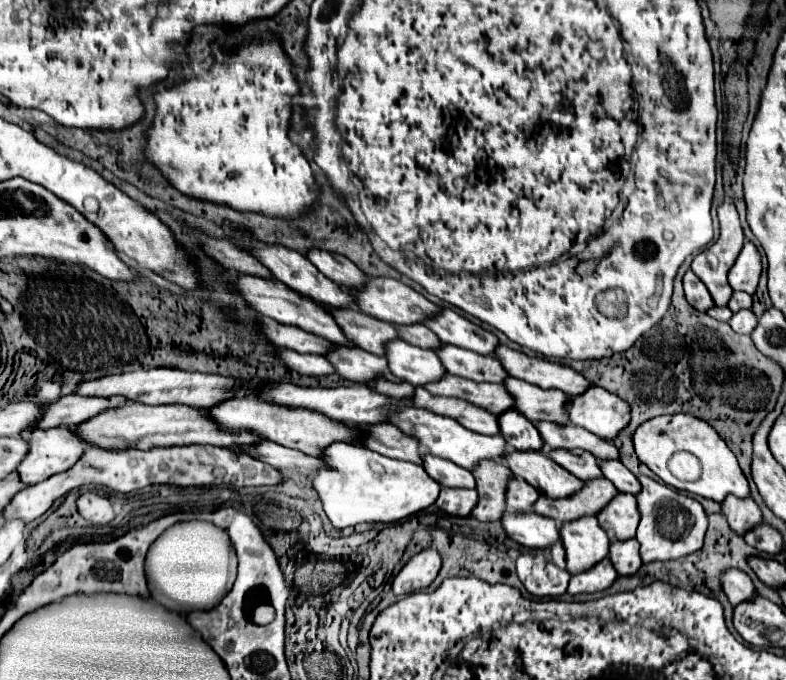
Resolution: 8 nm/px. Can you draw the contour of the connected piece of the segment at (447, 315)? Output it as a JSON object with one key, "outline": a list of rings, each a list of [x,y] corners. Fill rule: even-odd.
{"outline":[[[443,310],[437,318],[427,320],[425,326],[427,324],[431,330],[435,330],[435,334],[439,334],[439,338],[443,338],[445,344],[453,344],[483,356],[495,354],[495,348],[499,346],[499,340],[493,332],[469,322],[453,310]]]}

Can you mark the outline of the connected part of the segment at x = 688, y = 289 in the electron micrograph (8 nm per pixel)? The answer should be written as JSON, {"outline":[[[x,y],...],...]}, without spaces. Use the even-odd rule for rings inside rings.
{"outline":[[[691,270],[683,276],[683,288],[685,288],[685,298],[687,298],[687,302],[689,302],[693,308],[705,312],[705,310],[709,310],[709,308],[713,306],[713,298],[711,298],[709,290],[705,288],[705,284],[703,284]]]}

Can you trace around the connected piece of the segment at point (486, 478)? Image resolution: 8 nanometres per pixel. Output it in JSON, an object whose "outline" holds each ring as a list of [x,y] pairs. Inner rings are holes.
{"outline":[[[495,462],[495,466],[479,466],[479,470],[473,470],[473,474],[479,494],[479,506],[473,510],[473,518],[479,522],[501,522],[507,510],[505,492],[513,472],[505,464]]]}

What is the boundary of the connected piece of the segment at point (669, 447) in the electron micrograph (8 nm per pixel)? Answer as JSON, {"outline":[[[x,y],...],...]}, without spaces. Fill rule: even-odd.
{"outline":[[[691,414],[657,416],[657,418],[651,418],[637,428],[637,432],[633,434],[633,444],[637,446],[639,460],[643,464],[647,464],[647,468],[653,470],[665,484],[669,484],[677,490],[685,490],[685,492],[691,492],[691,494],[697,494],[697,496],[703,496],[703,498],[709,498],[709,500],[715,500],[715,502],[723,502],[729,494],[733,494],[737,498],[749,498],[751,496],[749,482],[747,482],[743,470],[739,468],[735,454],[729,450],[725,440],[705,420],[699,420]],[[679,450],[691,452],[699,458],[699,462],[703,466],[703,474],[701,474],[699,480],[683,482],[683,480],[677,480],[669,472],[667,460]]]}

